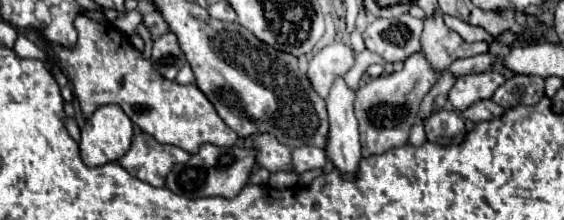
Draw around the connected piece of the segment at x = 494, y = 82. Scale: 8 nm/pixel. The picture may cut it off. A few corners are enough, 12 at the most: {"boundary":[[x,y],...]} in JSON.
{"boundary":[[496,71],[464,75],[448,93],[454,111],[490,99],[504,77]]}

